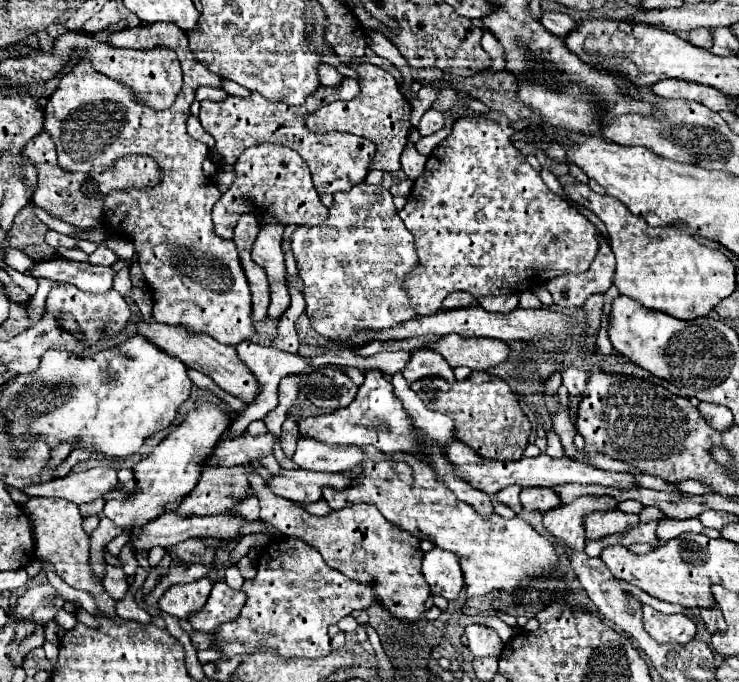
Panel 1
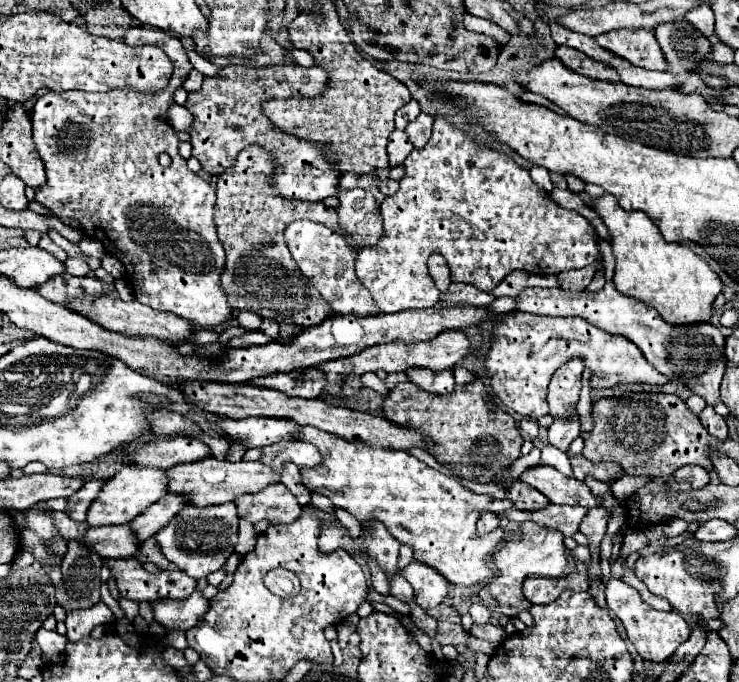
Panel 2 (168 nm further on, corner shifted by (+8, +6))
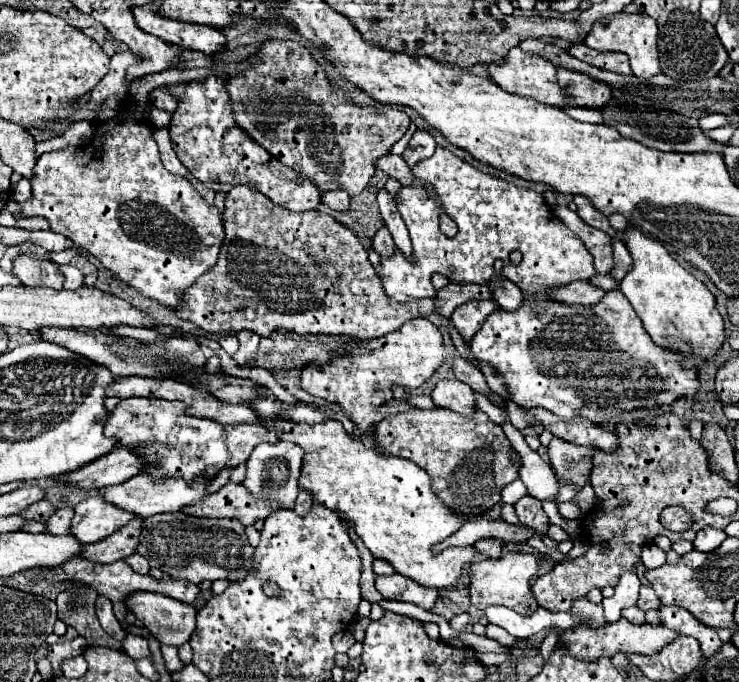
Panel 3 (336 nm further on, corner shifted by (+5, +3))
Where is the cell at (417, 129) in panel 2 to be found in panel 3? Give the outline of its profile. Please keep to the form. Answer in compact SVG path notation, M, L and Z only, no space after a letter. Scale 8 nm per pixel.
M416 131L412 135L406 151L402 153L402 157L408 163L408 167L416 167L422 159L432 157L434 149L436 149L436 143L434 143L432 135L428 131Z

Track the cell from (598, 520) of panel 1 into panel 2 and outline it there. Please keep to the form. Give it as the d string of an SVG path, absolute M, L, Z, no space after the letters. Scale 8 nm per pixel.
M549 504L547 508L533 510L533 512L509 508L501 516L507 516L509 520L515 520L515 522L533 520L533 522L539 522L543 526L561 530L565 536L573 536L575 532L579 532L579 524L585 518L585 514L587 514L587 508L583 508L583 506L567 506L567 504L565 506L557 506L557 504Z

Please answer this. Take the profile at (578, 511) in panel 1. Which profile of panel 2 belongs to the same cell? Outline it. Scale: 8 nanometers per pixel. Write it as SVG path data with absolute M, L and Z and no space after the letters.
M531 520L523 522L519 530L523 532L523 536L513 536L501 550L497 550L497 552L493 554L499 574L495 576L495 580L491 580L487 586L483 586L483 588L479 590L479 598L485 602L485 606L487 606L489 610L493 610L493 612L497 612L497 614L503 614L503 616L513 616L513 618L519 614L519 610L529 610L529 606L531 606L531 602L527 602L527 598L523 596L523 590L521 590L521 586L523 586L523 582L527 577L563 576L565 566L567 566L567 554L565 554L565 544L563 544L565 536L563 536L559 530L555 530L555 528L545 528L545 526L541 526L541 524L537 524L537 522L531 522Z

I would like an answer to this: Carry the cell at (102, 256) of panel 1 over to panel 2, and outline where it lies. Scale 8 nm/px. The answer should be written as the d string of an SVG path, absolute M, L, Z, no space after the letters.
M81 256L81 258L67 258L65 266L67 266L67 272L73 274L73 276L85 276L89 272L89 264L87 264L85 256Z

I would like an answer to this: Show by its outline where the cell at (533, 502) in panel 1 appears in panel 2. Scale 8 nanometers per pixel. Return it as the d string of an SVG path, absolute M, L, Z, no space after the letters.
M515 482L505 492L513 500L513 504L515 504L517 510L539 510L539 508L543 508L543 506L549 504L547 498L539 490L527 486L525 482Z

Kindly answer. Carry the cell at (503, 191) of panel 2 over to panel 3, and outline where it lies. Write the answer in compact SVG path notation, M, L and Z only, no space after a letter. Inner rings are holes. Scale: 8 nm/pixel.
M436 147L436 153L430 159L418 163L418 167L414 167L412 173L416 177L414 185L402 187L398 211L410 231L416 263L408 263L404 255L398 255L400 251L396 251L396 255L392 255L390 259L382 259L382 271L380 271L382 285L394 301L406 303L436 293L430 281L432 273L442 273L452 283L488 283L490 277L494 275L494 263L502 261L504 263L502 275L522 289L524 301L516 311L498 309L492 315L530 317L530 321L516 321L516 325L482 325L472 339L472 351L478 359L488 361L490 365L496 367L496 371L502 375L502 379L508 385L512 403L520 407L548 409L550 413L558 415L562 421L584 417L594 425L604 425L616 419L622 411L662 407L662 405L672 405L678 399L696 397L700 389L698 371L686 369L680 359L672 357L666 349L658 347L644 331L640 317L636 315L636 311L628 301L624 301L624 305L610 305L612 299L602 299L598 305L560 307L558 301L546 299L546 291L554 287L564 287L578 279L594 277L596 269L592 265L592 255L584 247L582 239L574 235L552 213L552 209L546 205L542 195L530 189L520 189L492 175L486 175L442 147ZM422 181L432 183L434 195L430 195L420 185ZM440 213L446 213L458 225L458 233L452 239L442 235L438 229ZM512 251L522 253L522 261L518 265L508 261Z

